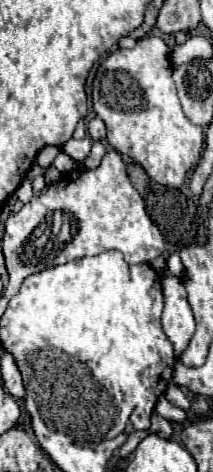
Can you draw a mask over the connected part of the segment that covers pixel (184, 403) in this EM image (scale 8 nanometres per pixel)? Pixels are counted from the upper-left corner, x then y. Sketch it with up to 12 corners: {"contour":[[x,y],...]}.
{"contour":[[176,385],[166,389],[166,399],[174,407],[190,409],[190,401]]}

